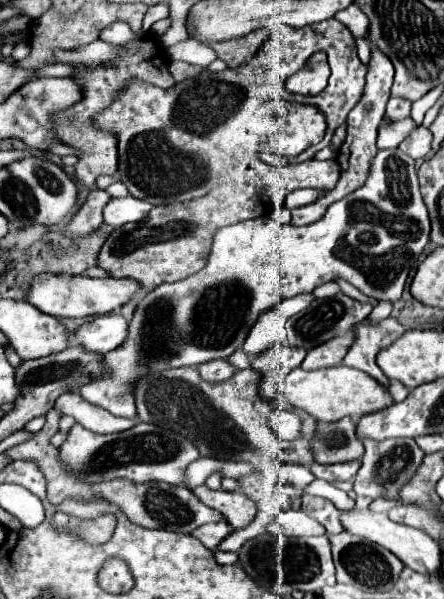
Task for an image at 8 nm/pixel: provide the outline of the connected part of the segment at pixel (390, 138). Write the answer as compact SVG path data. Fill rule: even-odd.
M407 118L405 122L397 122L397 125L386 127L386 131L382 131L382 126L378 130L377 148L397 148L397 144L413 130L415 122L411 118Z

